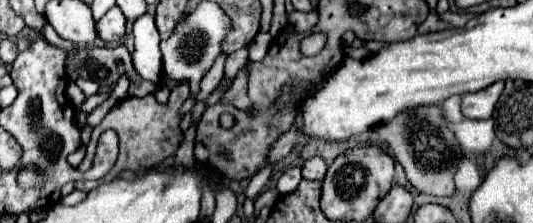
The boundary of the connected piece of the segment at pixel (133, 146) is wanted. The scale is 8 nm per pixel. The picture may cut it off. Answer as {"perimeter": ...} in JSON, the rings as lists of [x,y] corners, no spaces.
{"perimeter":[[[177,86],[171,90],[169,104],[161,106],[155,102],[155,96],[149,94],[145,98],[123,98],[119,100],[109,114],[101,120],[99,126],[93,128],[91,140],[99,140],[103,130],[119,130],[119,170],[139,172],[145,166],[155,166],[163,162],[169,154],[173,154],[183,138],[179,130],[179,108],[187,100],[189,86]]]}

